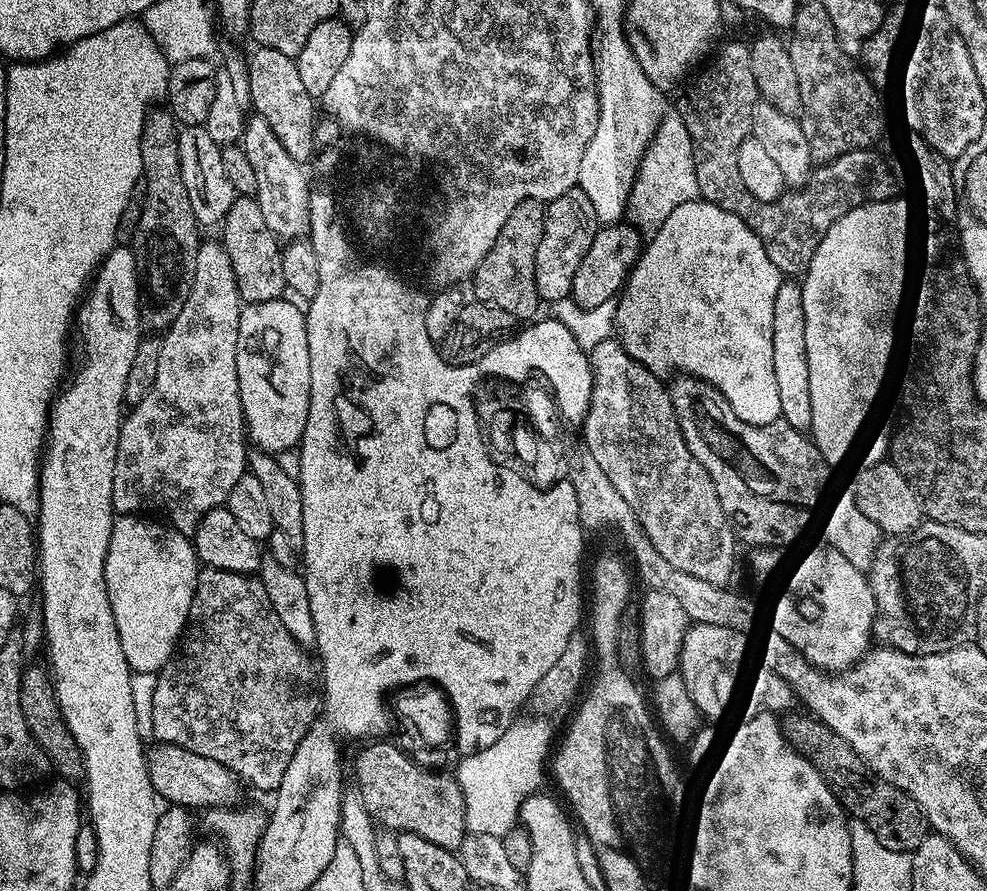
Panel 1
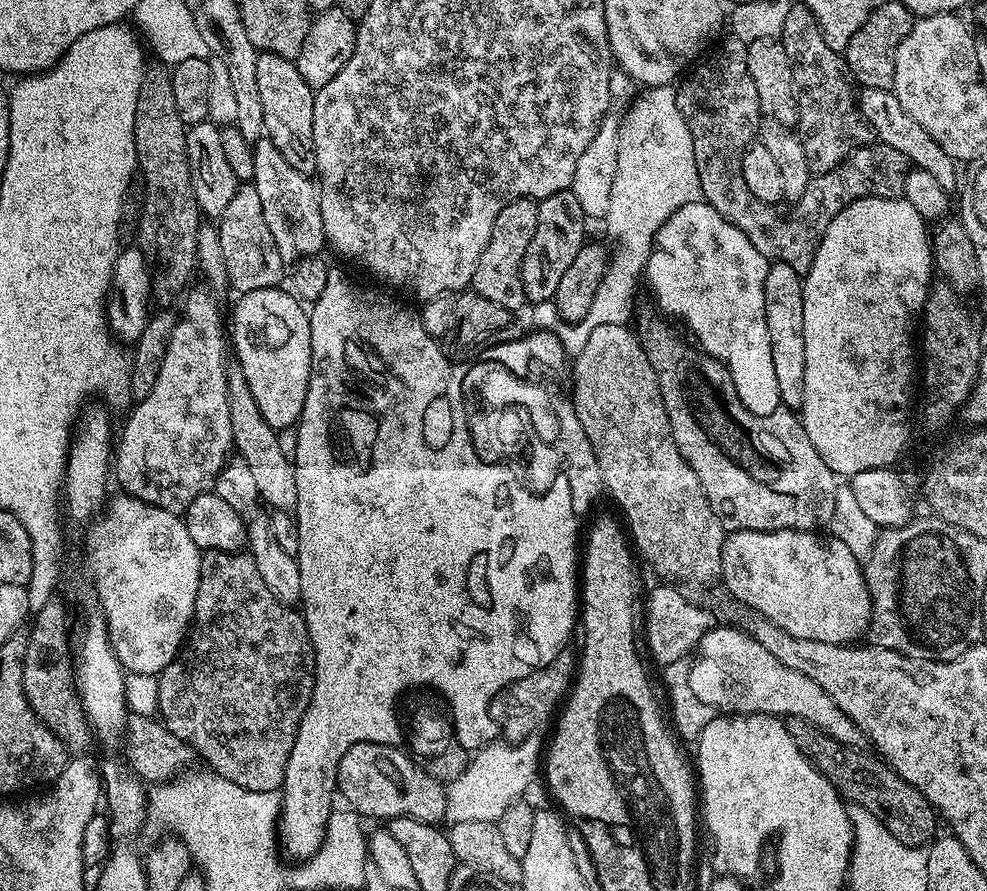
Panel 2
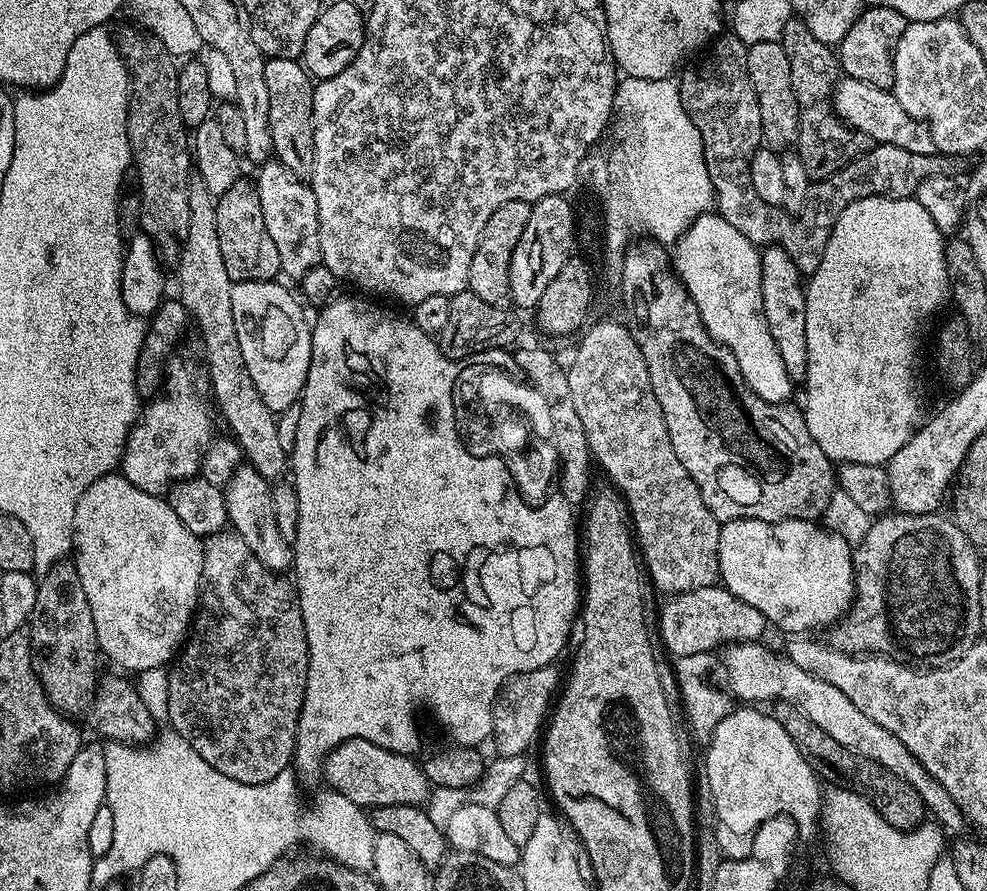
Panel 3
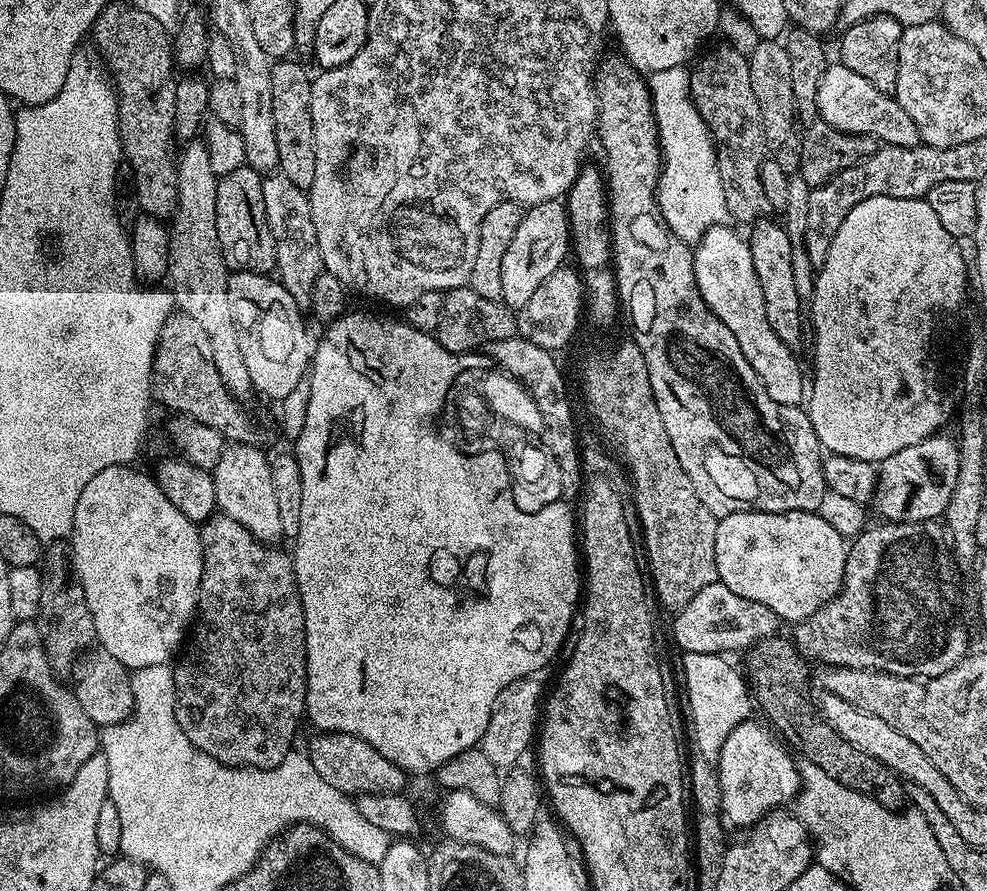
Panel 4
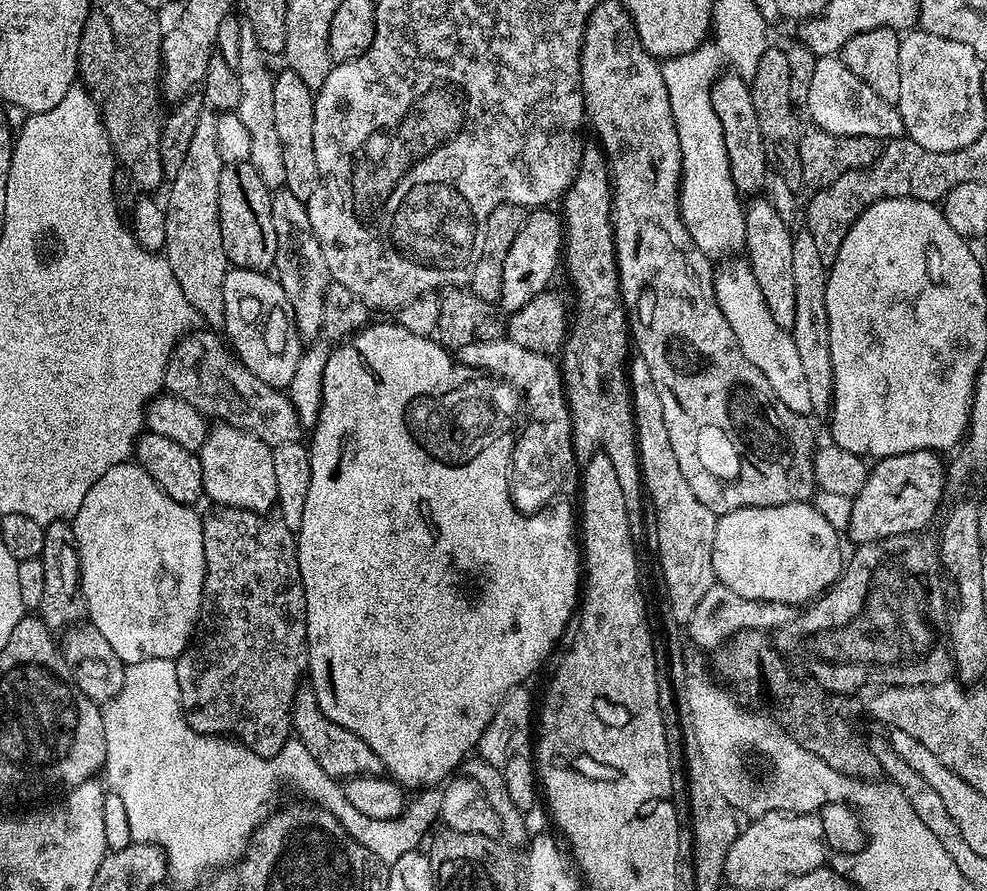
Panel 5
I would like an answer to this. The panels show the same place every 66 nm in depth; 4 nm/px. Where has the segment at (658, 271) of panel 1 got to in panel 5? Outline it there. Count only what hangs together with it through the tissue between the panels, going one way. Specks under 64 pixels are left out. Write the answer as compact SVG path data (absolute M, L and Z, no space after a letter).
M728 258L724 262L725 264L721 268L719 265L718 271L715 273L716 297L718 306L722 306L722 314L726 318L726 322L730 322L730 326L738 338L738 346L742 350L742 354L746 354L746 358L750 358L750 362L754 362L754 366L758 366L758 370L762 370L766 382L770 382L770 386L774 386L774 394L778 394L778 398L782 398L782 402L786 402L786 406L790 406L790 410L794 410L800 416L808 416L812 412L810 385L806 383L802 361L798 358L798 346L794 346L791 331L778 326L778 322L774 322L766 302L762 302L762 290L758 290L758 282L754 282L752 267L748 265L747 259Z

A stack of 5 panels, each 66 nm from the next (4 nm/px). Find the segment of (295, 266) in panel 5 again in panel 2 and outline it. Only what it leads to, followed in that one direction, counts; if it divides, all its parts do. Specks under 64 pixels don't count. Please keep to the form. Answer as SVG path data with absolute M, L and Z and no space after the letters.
M266 138L252 144L254 156L254 178L251 183L258 190L258 199L262 202L262 214L266 214L266 226L270 226L270 234L274 238L276 248L285 262L299 262L305 258L316 258L324 250L326 241L322 226L322 210L318 188L312 184L305 173L294 170L282 154Z

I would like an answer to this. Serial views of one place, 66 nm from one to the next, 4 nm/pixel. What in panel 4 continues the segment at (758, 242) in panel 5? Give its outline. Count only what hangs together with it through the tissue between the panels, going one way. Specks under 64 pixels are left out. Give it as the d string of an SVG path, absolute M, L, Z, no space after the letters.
M761 218L751 225L752 236L747 237L750 258L754 258L754 274L758 274L758 286L762 286L762 302L766 302L766 319L770 322L770 330L774 330L774 334L778 334L778 338L782 338L786 347L796 350L799 349L800 339L803 338L804 332L806 336L806 304L794 286L794 258L790 238L783 226L777 221L775 224L774 221L768 219Z

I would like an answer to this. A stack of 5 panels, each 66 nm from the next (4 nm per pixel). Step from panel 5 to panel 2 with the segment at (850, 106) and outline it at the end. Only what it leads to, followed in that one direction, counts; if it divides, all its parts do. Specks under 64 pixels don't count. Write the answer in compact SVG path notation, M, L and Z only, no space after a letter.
M860 88L858 103L862 118L872 127L873 137L879 143L898 150L898 154L907 158L909 165L929 173L944 189L952 190L955 184L957 187L957 161L952 160L950 154L946 154L946 150L942 150L942 146L938 146L938 142L934 142L934 138L930 138L930 134L926 134L926 130L922 130L914 118L910 118L910 114L906 114L906 110L902 110L902 102L898 102L895 91Z

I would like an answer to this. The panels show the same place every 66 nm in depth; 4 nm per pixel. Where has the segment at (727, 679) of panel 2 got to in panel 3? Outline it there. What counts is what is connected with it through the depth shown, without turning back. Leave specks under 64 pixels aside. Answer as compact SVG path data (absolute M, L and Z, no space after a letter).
M760 642L730 644L723 649L724 672L728 675L727 691L733 697L736 695L740 699L737 701L785 700L788 703L785 705L810 718L810 722L814 722L818 730L826 730L826 734L830 734L830 738L834 738L838 746L846 746L850 754L870 758L878 762L878 766L886 766L890 774L898 774L898 778L910 782L910 786L918 790L925 809L931 815L932 812L936 815L933 816L935 823L941 828L951 830L951 828L965 827L964 815L960 813L959 806L953 802L950 794L946 794L946 790L925 770L922 762L918 762L918 758L914 758L914 754L910 754L910 750L902 746L902 742L898 742L894 734L882 730L882 726L878 726L878 722L874 722L872 718L866 718L866 714L862 714L858 706L854 706L854 702L850 702L850 698L846 698L846 694L838 690L838 686L830 686L830 682L822 682L822 678L802 670L802 666L794 666L794 662L788 659L787 655L780 653L779 656L778 653L771 652L762 645L763 643Z

